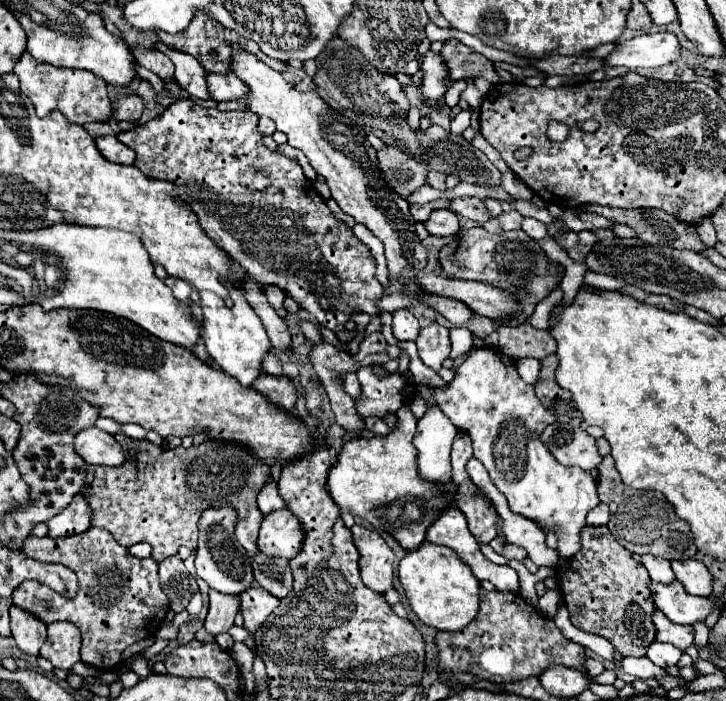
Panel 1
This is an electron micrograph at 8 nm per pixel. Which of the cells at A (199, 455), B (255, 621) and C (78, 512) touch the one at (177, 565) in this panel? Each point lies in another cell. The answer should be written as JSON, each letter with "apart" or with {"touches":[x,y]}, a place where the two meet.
{"A":{"touches":[168,557]},"B":"apart","C":"apart"}

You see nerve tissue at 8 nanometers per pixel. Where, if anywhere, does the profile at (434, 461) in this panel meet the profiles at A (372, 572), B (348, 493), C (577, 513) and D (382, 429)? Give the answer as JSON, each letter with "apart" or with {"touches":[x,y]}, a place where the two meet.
{"A":"apart","B":{"touches":[417,462]},"C":{"touches":[441,409]},"D":"apart"}

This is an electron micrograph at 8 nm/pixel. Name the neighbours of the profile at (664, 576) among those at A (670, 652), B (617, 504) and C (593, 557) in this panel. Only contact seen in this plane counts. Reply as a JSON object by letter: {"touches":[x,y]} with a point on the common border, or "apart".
{"A":"apart","B":{"touches":[657,555]},"C":{"touches":[646,569]}}

